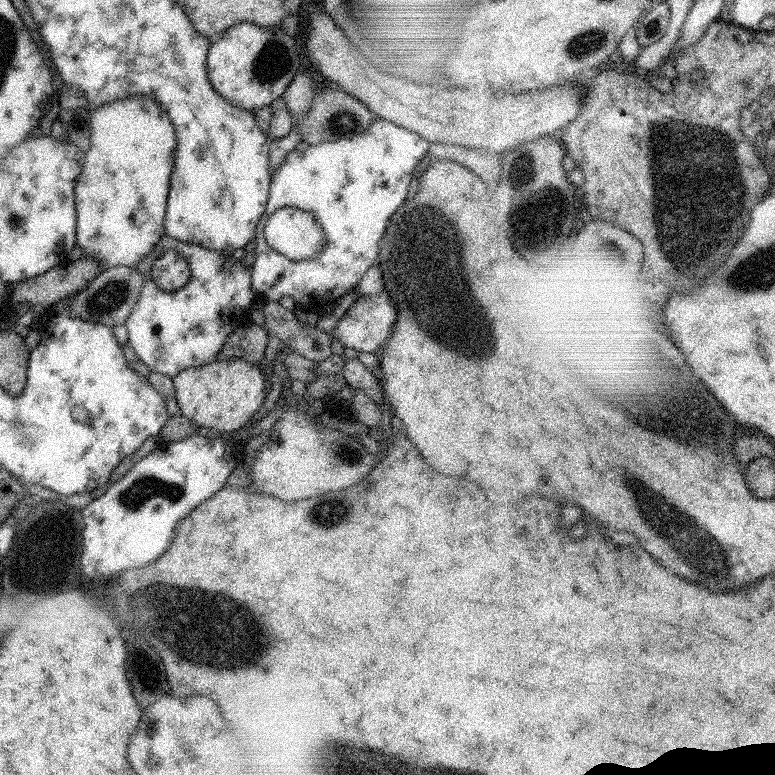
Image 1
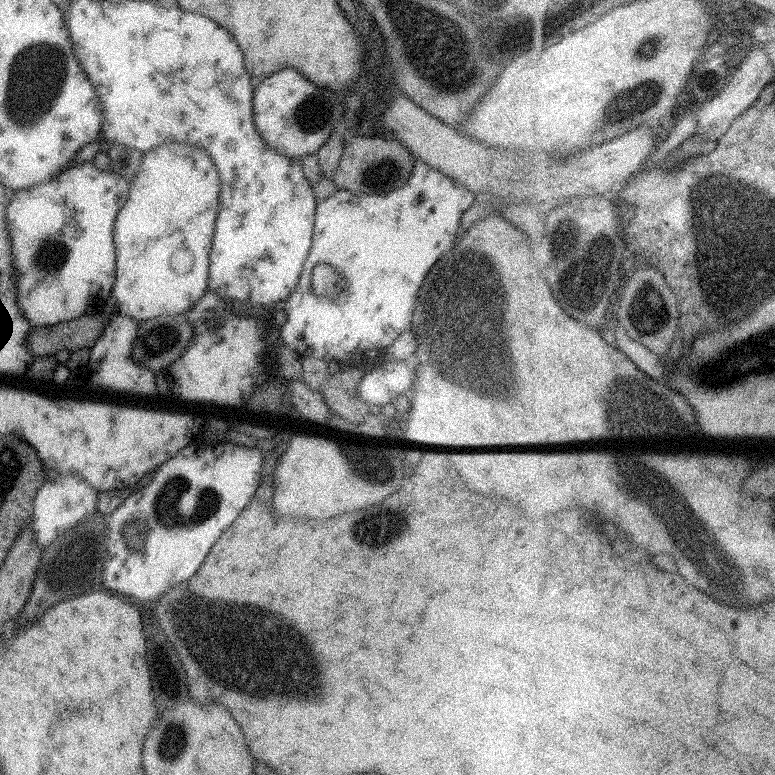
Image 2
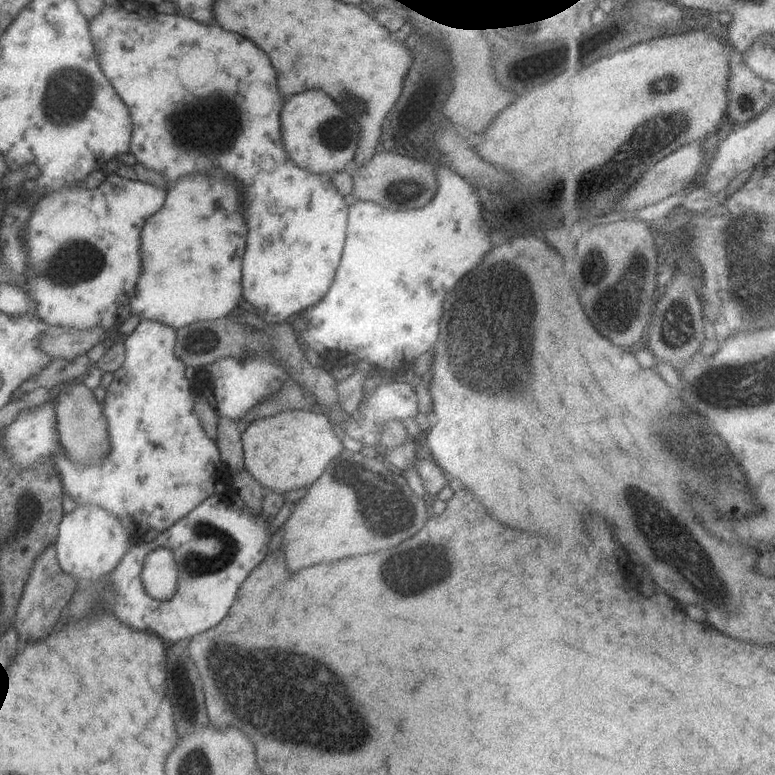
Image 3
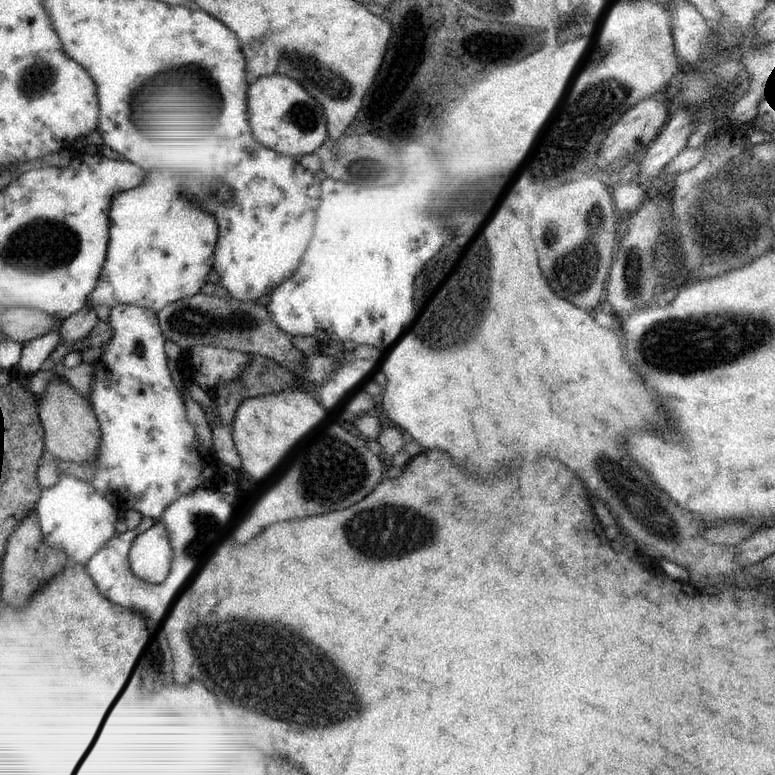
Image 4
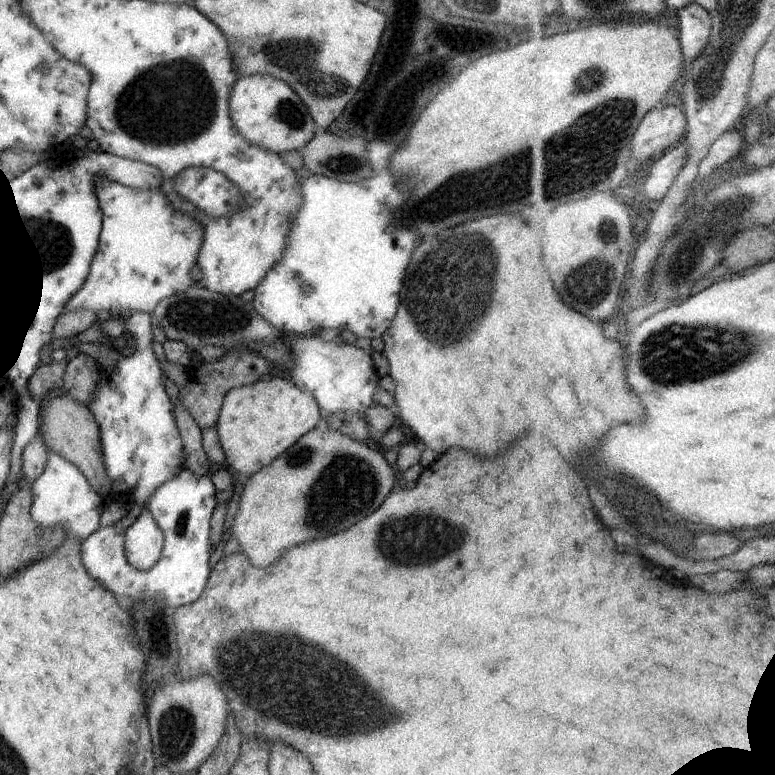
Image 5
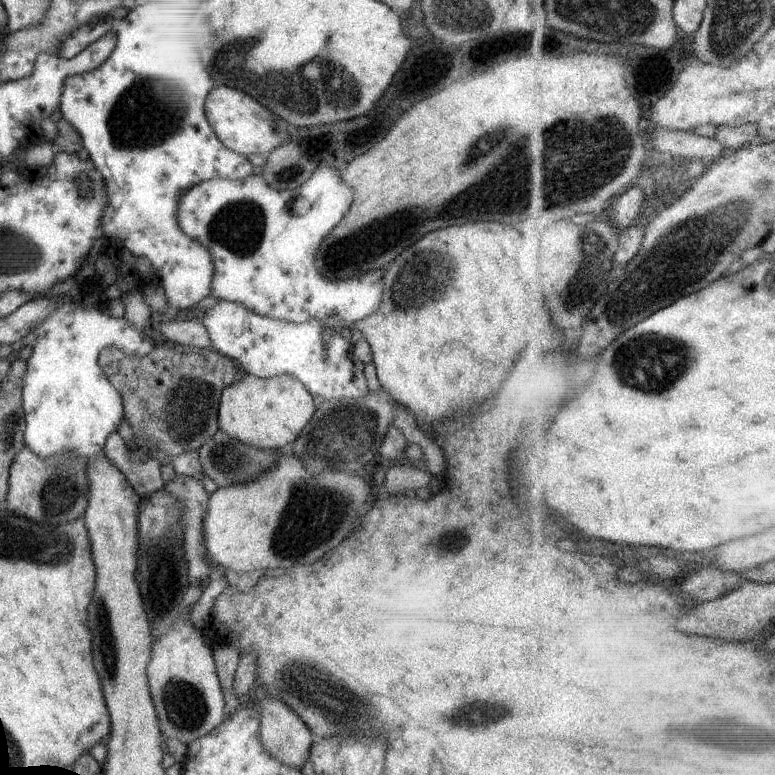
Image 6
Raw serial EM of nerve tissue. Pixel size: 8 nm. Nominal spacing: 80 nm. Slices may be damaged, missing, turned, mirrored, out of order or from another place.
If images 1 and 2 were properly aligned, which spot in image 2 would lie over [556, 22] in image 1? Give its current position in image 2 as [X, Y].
[607, 75]

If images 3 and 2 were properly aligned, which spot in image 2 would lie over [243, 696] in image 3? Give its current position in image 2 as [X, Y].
[221, 658]

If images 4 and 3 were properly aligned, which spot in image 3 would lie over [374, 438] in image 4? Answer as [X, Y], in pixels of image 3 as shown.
[417, 477]

